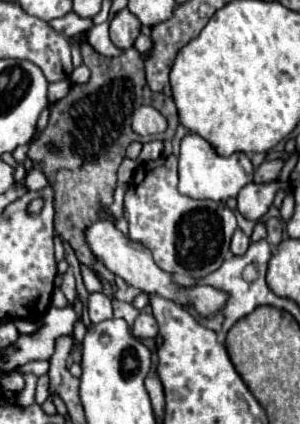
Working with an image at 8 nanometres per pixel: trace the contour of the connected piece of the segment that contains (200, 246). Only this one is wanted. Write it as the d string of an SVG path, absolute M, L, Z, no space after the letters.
M159 156L157 160L139 164L131 178L129 188L125 190L125 216L129 220L129 238L135 242L143 242L157 262L157 266L169 272L179 284L189 284L191 280L205 278L213 270L221 266L225 258L231 258L231 236L237 228L235 214L227 208L225 202L213 200L195 200L179 194L177 190L177 156Z

